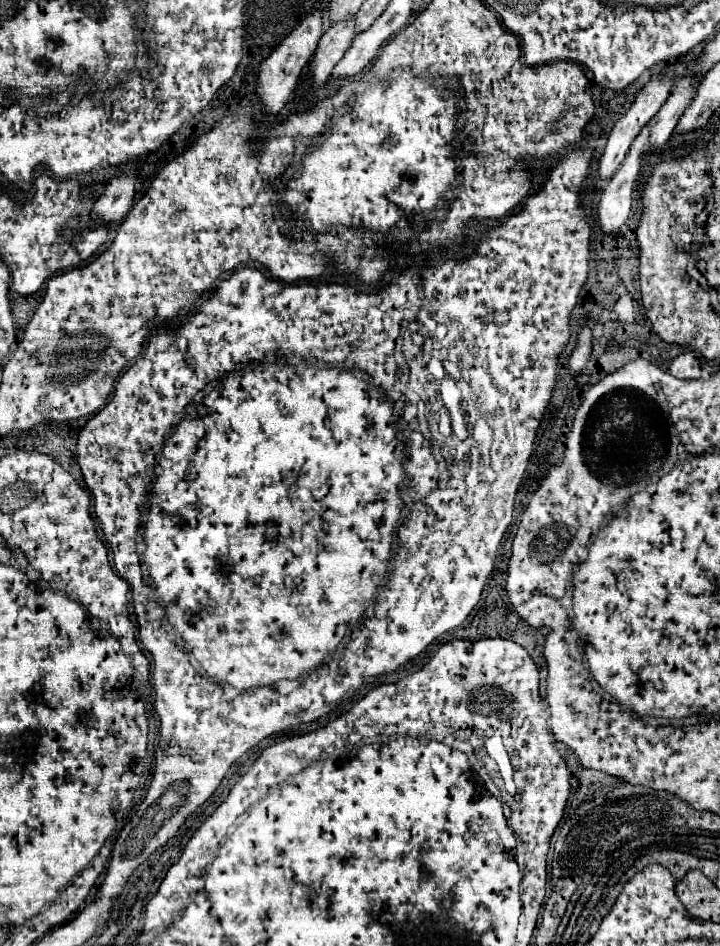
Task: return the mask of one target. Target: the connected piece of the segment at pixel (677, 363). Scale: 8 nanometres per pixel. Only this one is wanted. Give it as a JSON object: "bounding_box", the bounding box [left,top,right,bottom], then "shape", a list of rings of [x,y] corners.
{"bounding_box":[670,351,700,379],"shape":[[[692,351],[682,353],[682,355],[678,355],[678,357],[672,361],[670,373],[672,373],[674,377],[678,377],[678,379],[700,379],[698,359],[694,357]]]}

